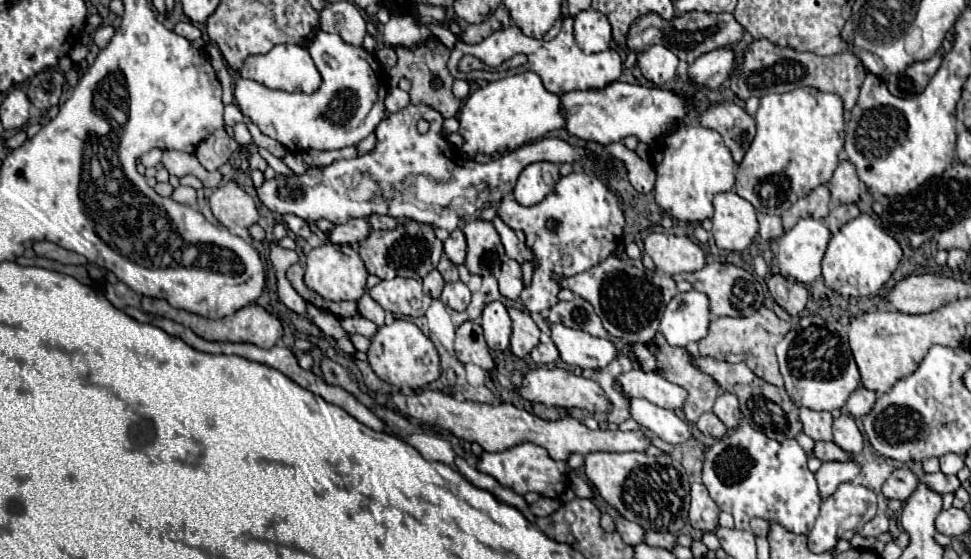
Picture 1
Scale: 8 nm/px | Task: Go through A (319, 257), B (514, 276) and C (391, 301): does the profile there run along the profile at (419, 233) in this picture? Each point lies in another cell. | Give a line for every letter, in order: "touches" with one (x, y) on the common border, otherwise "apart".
A: touches (362, 260)
B: apart
C: touches (402, 276)

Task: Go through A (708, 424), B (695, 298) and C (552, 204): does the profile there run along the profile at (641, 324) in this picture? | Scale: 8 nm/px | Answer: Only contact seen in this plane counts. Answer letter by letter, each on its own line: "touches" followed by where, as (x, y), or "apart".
A: apart
B: touches (664, 309)
C: touches (584, 271)

